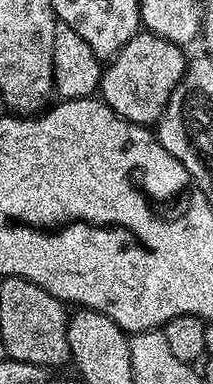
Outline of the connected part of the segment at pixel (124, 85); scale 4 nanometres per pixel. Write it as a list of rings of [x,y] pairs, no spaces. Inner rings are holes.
[[[139,31],[136,36],[129,38],[127,45],[110,65],[111,81],[102,85],[102,99],[126,117],[132,115],[131,108],[127,105],[130,100],[136,100],[141,107],[148,108],[149,111],[155,112],[154,114],[162,113],[171,100],[173,90],[187,74],[189,56],[183,52],[186,51],[180,45],[159,36],[156,32]]]

